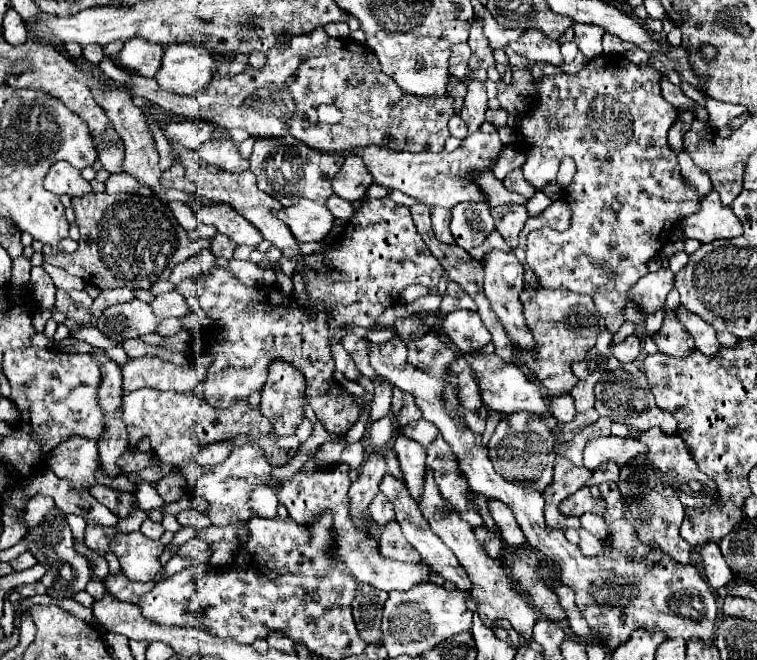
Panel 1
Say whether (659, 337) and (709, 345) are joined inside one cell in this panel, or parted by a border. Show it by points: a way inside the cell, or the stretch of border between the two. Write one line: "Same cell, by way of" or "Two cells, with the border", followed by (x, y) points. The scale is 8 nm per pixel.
Two cells, with the border (680, 307), (680, 309), (678, 310), (678, 318), (680, 319), (680, 322), (687, 328), (687, 331), (694, 337), (695, 347)

